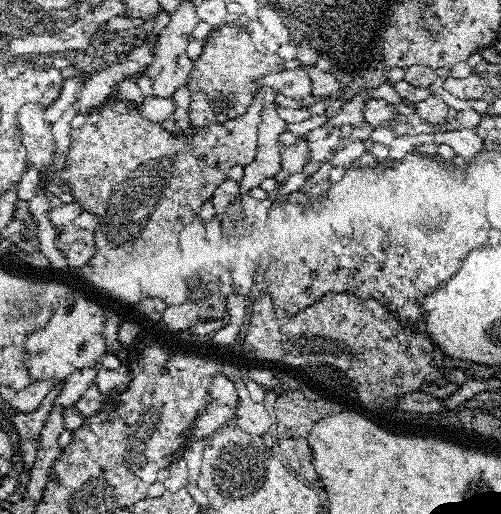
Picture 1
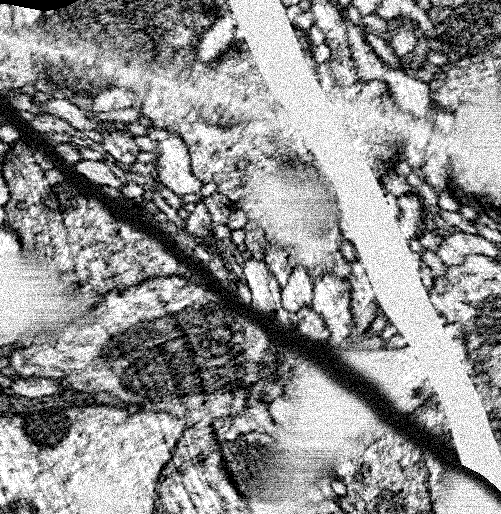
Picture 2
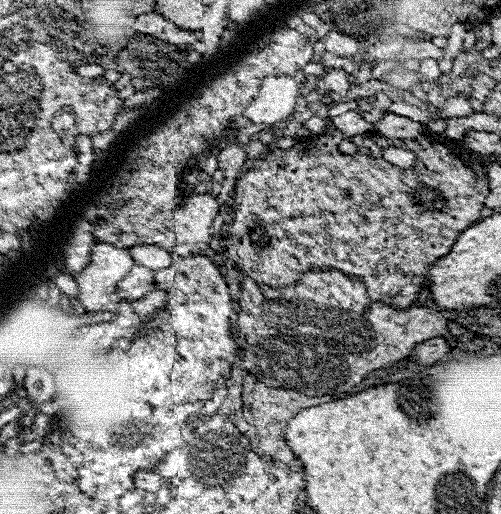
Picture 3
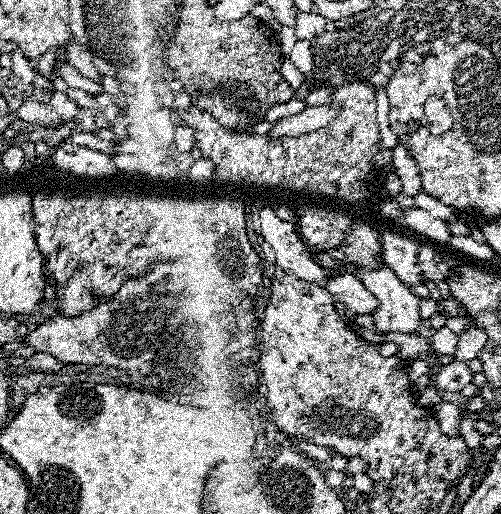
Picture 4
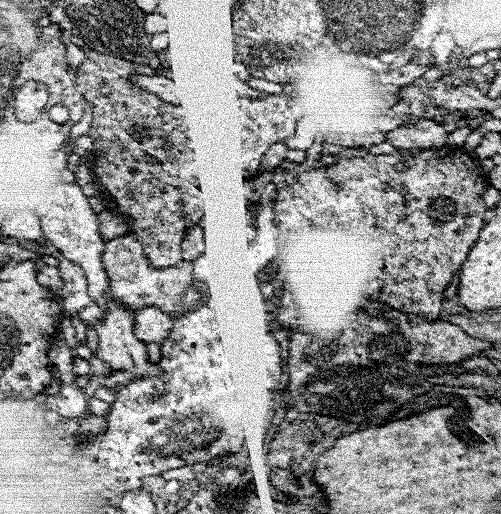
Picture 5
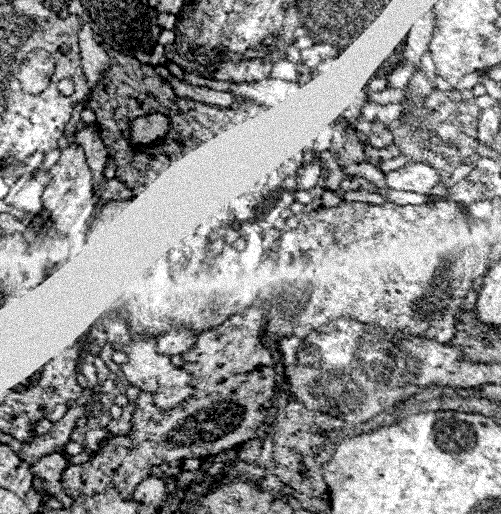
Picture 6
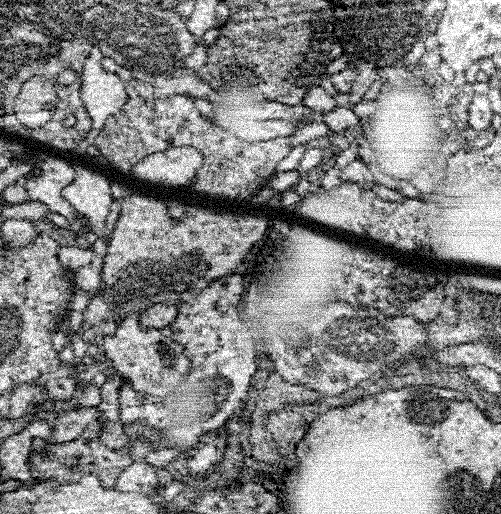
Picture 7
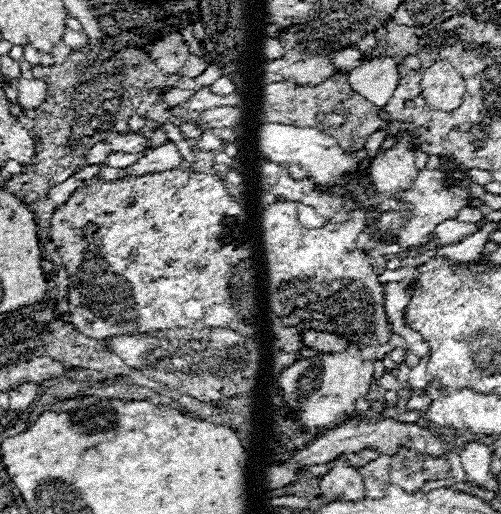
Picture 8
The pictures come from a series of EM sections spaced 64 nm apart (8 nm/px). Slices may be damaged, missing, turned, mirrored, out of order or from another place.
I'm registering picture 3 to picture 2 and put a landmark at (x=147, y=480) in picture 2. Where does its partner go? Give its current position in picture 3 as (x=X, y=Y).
(x=317, y=472)

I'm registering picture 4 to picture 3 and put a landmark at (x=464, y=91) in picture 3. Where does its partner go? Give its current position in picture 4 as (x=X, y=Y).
(x=12, y=112)

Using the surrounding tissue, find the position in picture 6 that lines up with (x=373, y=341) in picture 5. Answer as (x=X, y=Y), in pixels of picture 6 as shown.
(x=360, y=338)

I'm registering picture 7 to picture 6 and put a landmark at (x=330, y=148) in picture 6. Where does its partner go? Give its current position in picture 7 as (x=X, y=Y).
(x=328, y=134)

